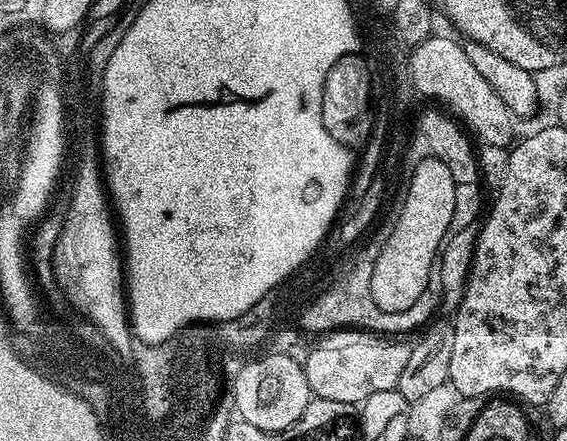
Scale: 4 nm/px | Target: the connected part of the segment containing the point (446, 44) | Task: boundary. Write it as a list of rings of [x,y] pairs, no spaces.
[[[432,34],[427,40],[420,42],[410,55],[409,80],[413,91],[418,96],[439,100],[443,104],[439,105],[453,113],[475,137],[478,135],[482,144],[510,148],[516,140],[516,118],[508,110],[508,106],[504,106],[500,94],[496,94],[496,90],[488,86],[488,78],[483,78],[476,66],[472,66],[465,47],[446,36],[438,35]]]

